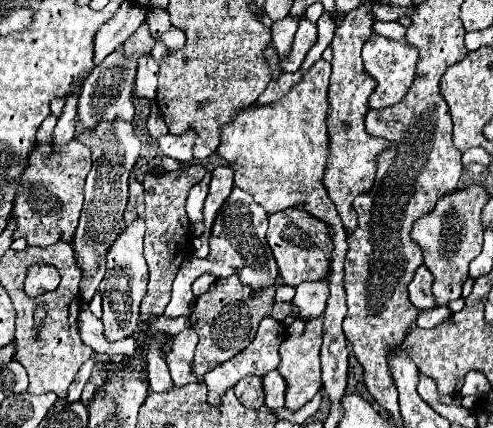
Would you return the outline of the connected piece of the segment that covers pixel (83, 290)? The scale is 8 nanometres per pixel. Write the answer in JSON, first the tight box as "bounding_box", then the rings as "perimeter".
{"bounding_box":[80,260,104,302],"perimeter":[[[100,260],[98,272],[92,278],[84,278],[84,274],[82,274],[82,280],[80,280],[80,296],[82,296],[84,302],[90,302],[94,298],[94,294],[98,292],[98,284],[100,284],[102,278],[104,278],[104,260]]]}

